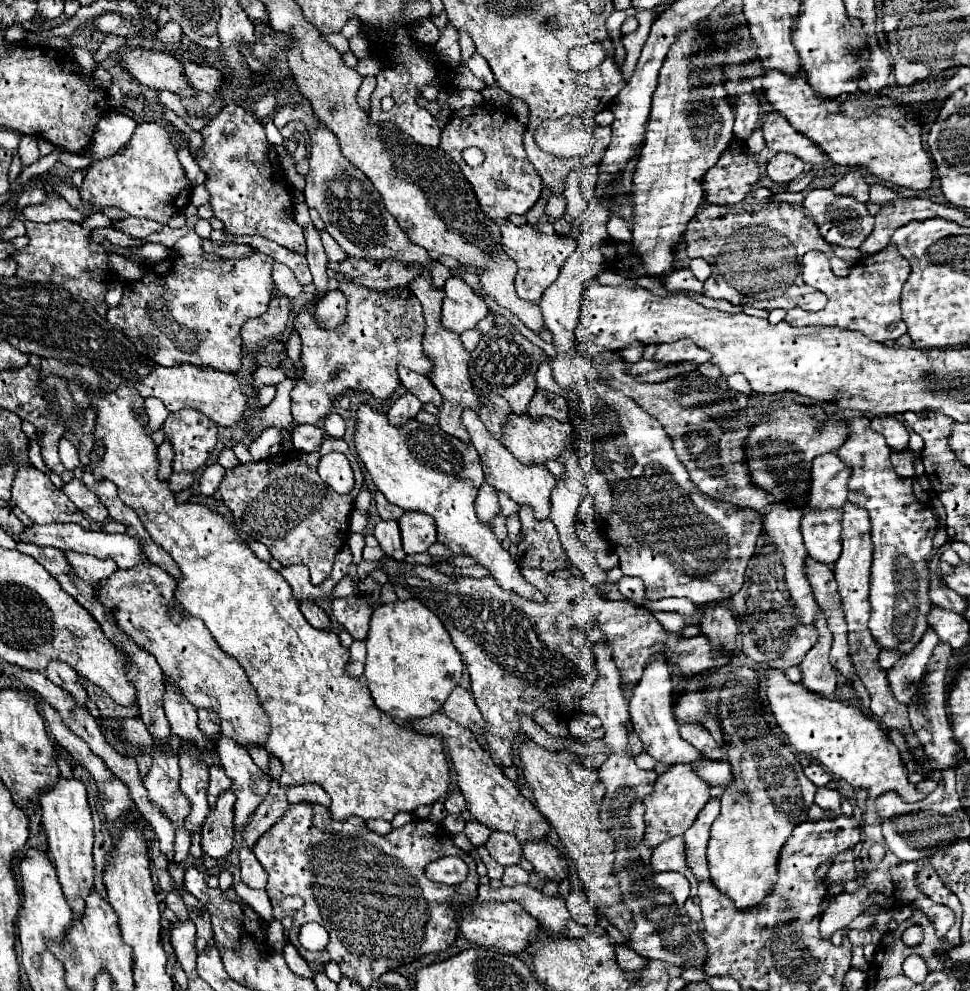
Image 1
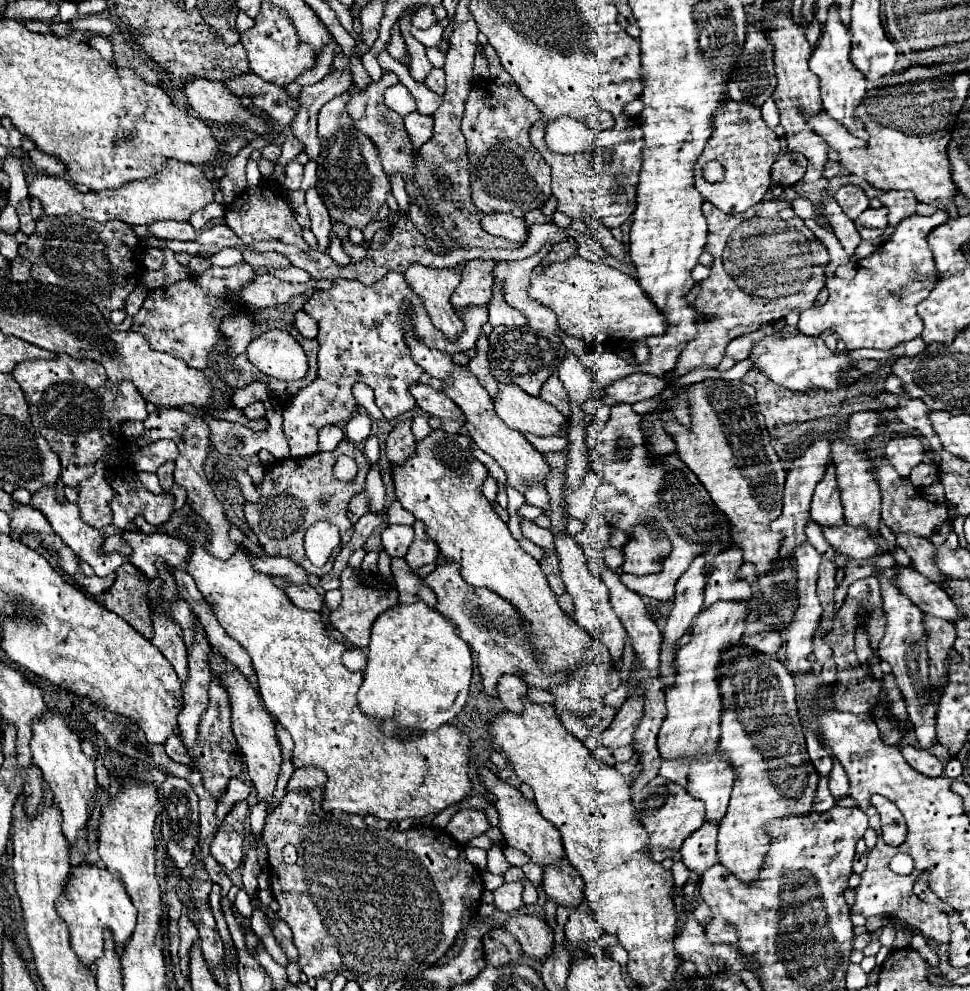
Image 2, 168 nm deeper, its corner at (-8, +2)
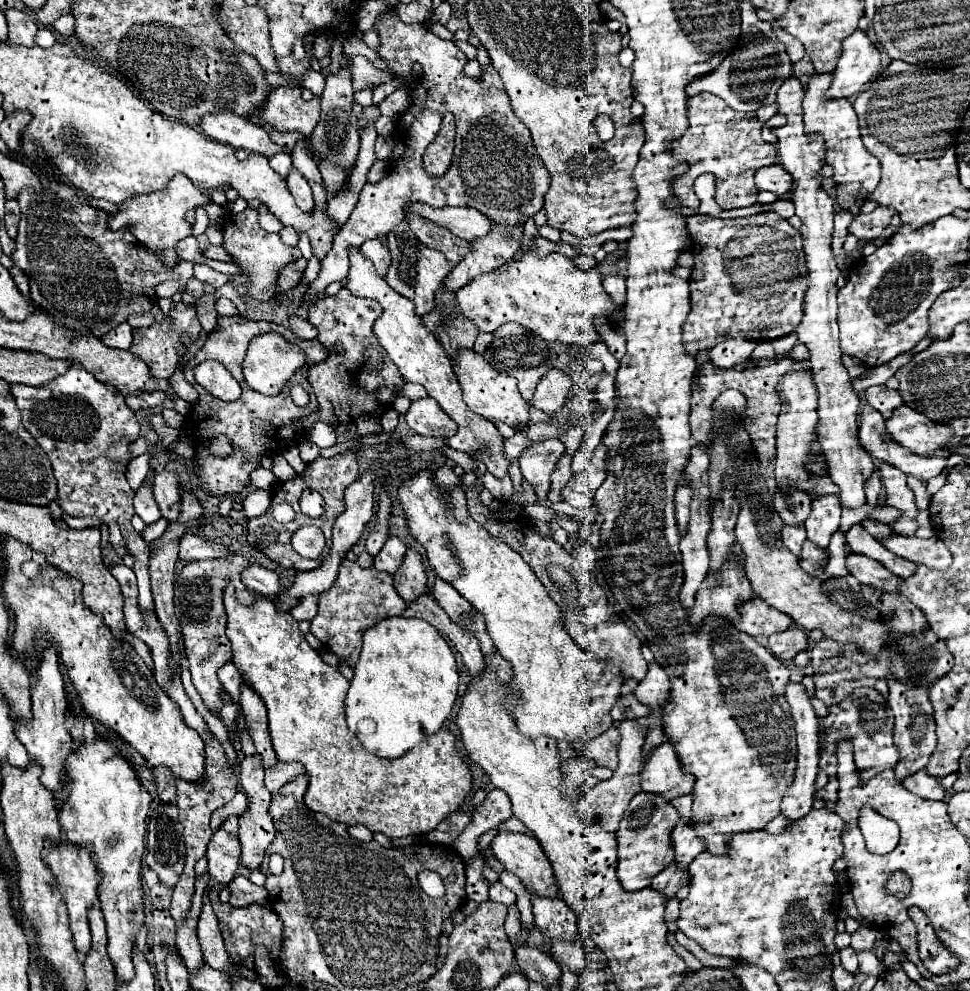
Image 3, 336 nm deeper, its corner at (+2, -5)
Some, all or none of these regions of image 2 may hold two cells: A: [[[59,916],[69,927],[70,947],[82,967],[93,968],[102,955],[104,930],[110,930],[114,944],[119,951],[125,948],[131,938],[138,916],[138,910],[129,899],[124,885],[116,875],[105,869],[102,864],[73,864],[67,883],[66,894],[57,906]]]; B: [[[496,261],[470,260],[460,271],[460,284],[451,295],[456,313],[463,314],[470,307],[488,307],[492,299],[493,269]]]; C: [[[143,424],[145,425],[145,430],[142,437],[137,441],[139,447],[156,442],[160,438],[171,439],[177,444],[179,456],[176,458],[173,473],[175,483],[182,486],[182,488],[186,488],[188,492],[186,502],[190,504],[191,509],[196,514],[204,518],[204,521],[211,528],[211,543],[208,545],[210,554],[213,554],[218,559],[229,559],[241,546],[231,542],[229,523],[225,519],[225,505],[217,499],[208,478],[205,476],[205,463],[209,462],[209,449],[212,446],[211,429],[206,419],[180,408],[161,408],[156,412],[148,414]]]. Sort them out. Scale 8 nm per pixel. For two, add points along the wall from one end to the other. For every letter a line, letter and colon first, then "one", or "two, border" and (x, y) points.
A: one
B: one
C: one

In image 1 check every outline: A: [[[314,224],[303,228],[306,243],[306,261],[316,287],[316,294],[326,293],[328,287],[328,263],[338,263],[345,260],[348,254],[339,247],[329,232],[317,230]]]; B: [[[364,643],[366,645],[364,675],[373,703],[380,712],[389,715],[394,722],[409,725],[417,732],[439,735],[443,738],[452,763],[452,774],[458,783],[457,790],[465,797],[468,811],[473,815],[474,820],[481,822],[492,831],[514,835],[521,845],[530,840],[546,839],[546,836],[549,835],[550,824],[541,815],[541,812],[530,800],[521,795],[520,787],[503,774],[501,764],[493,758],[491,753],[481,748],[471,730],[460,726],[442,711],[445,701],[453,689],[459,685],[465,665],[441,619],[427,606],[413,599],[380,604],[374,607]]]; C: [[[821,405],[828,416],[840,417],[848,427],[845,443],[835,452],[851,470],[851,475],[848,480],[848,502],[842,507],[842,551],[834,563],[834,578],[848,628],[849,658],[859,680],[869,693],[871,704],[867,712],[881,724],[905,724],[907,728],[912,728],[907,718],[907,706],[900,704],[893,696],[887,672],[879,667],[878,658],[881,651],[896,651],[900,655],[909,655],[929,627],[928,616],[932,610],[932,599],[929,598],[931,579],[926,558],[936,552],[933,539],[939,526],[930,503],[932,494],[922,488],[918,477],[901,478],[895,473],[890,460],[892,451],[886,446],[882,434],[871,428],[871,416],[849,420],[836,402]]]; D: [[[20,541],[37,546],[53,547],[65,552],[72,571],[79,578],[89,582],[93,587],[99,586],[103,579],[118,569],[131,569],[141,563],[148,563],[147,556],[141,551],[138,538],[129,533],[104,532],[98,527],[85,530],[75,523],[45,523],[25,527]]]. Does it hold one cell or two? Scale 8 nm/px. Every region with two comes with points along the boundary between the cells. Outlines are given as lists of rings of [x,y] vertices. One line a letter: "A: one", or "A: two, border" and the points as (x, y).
A: two, border (320, 231), (321, 242), (328, 262)
B: two, border (441, 711), (434, 711), (414, 719), (408, 724)
C: two, border (848, 501), (863, 507), (869, 517), (873, 553), (867, 626), (872, 639), (882, 650)
D: two, border (65, 553), (68, 550), (73, 550), (101, 559), (109, 557), (118, 568)

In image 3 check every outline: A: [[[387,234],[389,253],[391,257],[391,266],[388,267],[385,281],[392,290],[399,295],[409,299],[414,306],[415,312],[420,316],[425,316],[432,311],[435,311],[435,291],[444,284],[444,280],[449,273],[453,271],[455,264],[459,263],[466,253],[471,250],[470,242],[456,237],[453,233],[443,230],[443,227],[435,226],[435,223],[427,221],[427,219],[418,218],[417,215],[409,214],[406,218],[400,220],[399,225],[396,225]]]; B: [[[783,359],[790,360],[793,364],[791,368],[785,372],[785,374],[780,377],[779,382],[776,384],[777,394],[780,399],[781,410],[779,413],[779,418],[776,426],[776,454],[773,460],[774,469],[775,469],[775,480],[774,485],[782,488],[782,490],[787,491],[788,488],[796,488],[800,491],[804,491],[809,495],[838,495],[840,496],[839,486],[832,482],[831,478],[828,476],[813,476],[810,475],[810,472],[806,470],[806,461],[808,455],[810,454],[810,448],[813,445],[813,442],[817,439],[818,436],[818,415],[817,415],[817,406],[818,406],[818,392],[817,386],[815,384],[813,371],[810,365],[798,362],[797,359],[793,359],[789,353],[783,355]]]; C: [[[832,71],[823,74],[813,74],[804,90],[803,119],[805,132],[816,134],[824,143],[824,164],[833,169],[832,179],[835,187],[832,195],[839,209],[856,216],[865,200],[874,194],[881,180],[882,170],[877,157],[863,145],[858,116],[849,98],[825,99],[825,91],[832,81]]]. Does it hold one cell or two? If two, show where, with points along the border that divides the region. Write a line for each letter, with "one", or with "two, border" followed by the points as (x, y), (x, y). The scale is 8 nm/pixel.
A: two, border (406, 218), (410, 229), (424, 244), (439, 250), (454, 264)
B: one
C: one

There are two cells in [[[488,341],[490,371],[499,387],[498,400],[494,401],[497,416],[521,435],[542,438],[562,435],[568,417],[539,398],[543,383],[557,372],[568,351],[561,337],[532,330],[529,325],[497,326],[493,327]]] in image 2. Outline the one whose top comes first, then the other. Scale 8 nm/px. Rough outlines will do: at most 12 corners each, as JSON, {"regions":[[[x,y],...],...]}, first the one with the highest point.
{"regions":[[[529,325],[493,327],[488,362],[498,384],[539,397],[568,351]],[[498,384],[494,409],[511,430],[564,433],[568,417],[515,384]]]}

